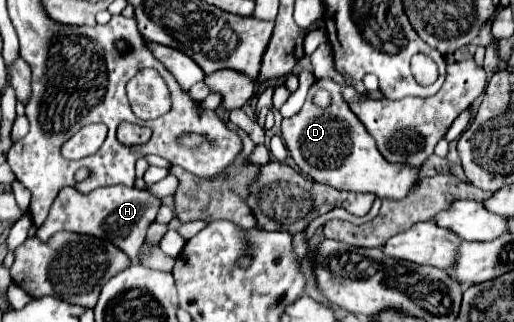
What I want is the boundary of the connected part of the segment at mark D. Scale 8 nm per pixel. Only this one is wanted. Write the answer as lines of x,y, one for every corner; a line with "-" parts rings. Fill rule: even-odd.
317,79
309,89
303,109
293,117
283,119
281,129
283,141
297,167
319,183
343,191
375,193
381,199
407,197
407,193
419,183
419,167
389,163
383,159
383,155
377,151
375,139
367,133
365,125
355,117
355,113
351,113
349,105
341,97
341,85
333,79
-
317,89
327,89
333,97
327,111
313,105
313,95

